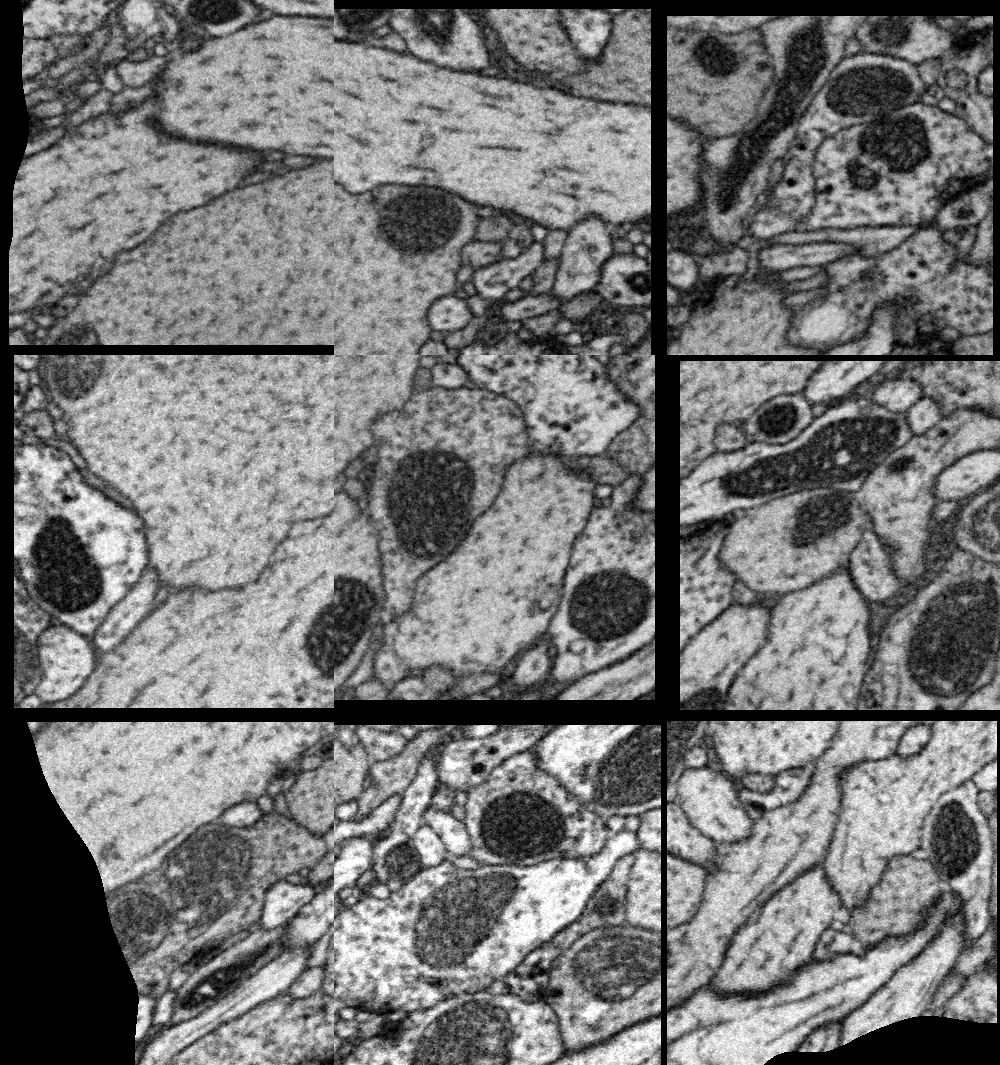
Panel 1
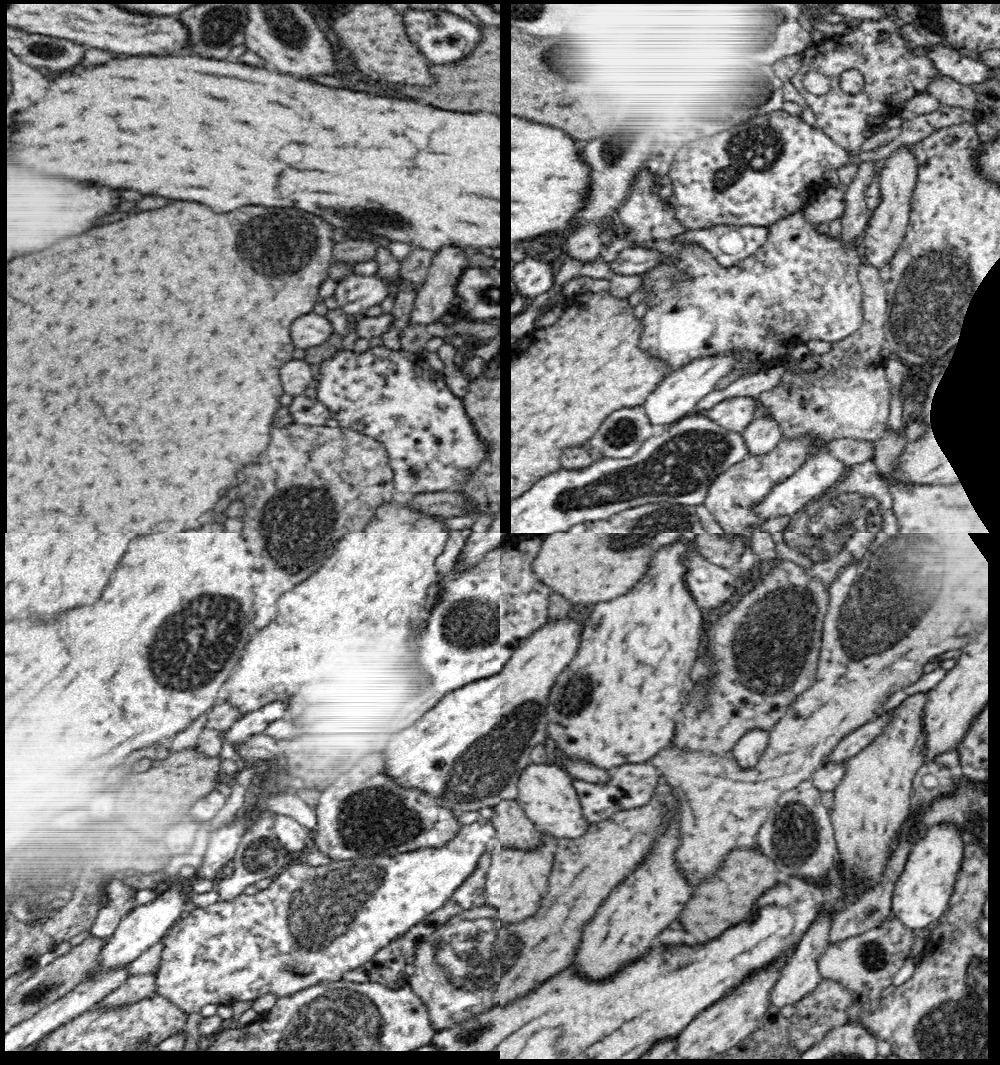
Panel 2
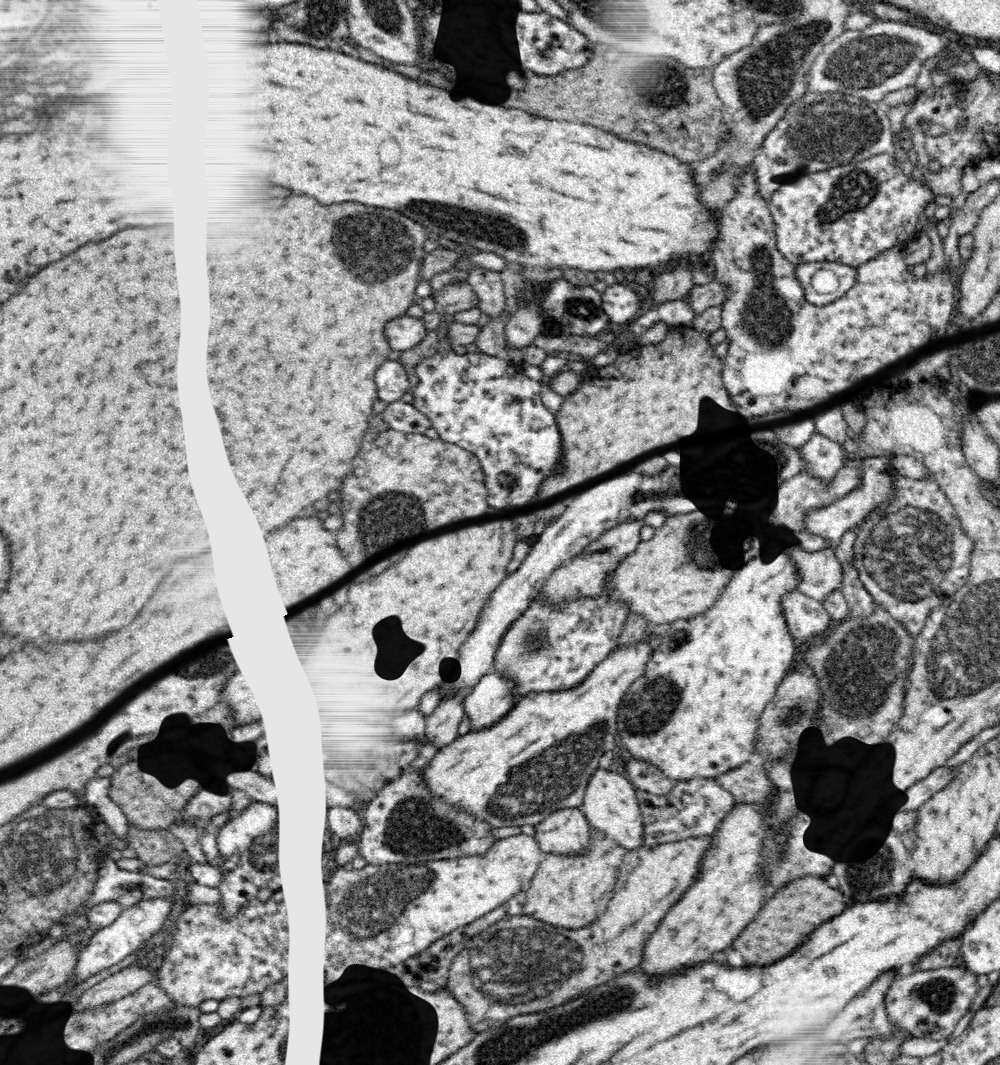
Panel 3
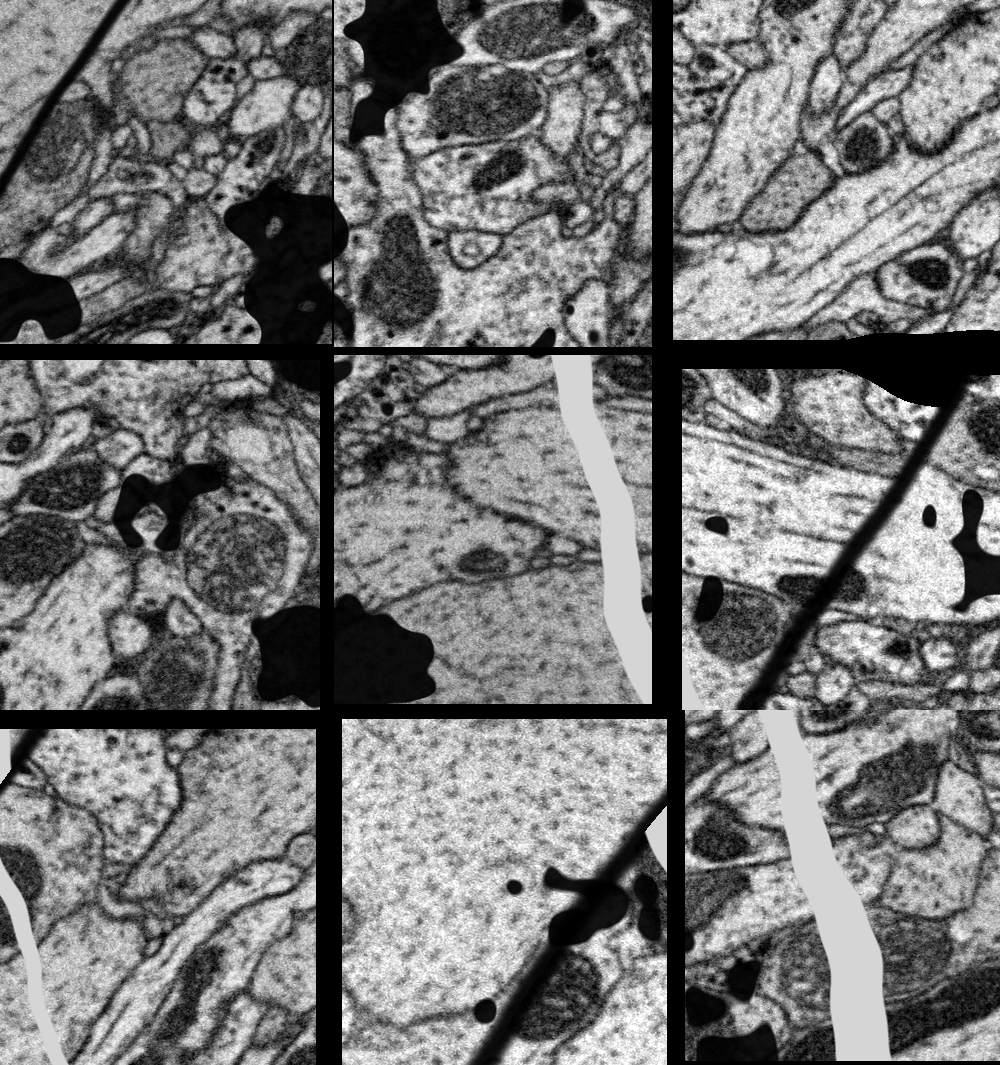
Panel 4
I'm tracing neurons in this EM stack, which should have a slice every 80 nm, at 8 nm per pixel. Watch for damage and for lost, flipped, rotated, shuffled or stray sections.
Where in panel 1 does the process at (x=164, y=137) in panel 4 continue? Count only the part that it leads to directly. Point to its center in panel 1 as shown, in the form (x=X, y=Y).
(x=215, y=885)

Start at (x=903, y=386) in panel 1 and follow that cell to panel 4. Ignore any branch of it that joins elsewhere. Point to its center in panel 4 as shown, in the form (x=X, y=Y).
(x=118, y=450)

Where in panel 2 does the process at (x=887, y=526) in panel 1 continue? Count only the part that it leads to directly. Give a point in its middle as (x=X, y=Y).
(x=731, y=498)

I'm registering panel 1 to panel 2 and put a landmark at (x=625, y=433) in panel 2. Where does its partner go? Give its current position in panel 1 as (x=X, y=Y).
(x=783, y=420)

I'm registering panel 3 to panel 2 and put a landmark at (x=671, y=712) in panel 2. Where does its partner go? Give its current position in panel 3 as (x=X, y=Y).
(x=749, y=734)

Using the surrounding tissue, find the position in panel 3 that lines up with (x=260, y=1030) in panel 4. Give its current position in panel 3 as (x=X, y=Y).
(x=613, y=650)

